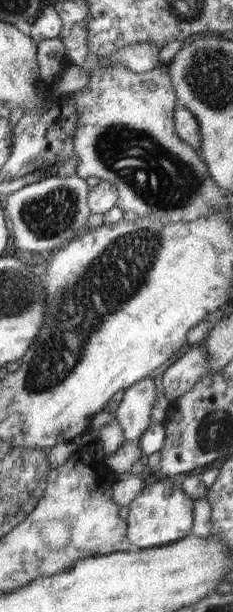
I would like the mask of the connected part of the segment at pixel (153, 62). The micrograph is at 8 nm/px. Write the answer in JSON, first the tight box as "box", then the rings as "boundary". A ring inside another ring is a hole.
{"box":[113,43,163,73],"boundary":[[[135,43],[120,48],[113,56],[113,60],[125,65],[134,73],[144,73],[163,65],[159,60],[159,51],[156,44]]]}

